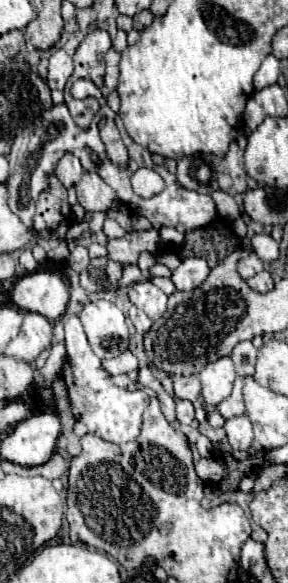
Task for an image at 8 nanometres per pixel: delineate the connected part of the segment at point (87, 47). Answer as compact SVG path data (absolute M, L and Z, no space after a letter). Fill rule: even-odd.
M93 30L77 48L73 60L75 60L75 72L71 74L69 82L73 84L79 78L93 80L97 86L103 86L103 74L105 74L105 62L103 54L112 46L112 40L105 30Z

